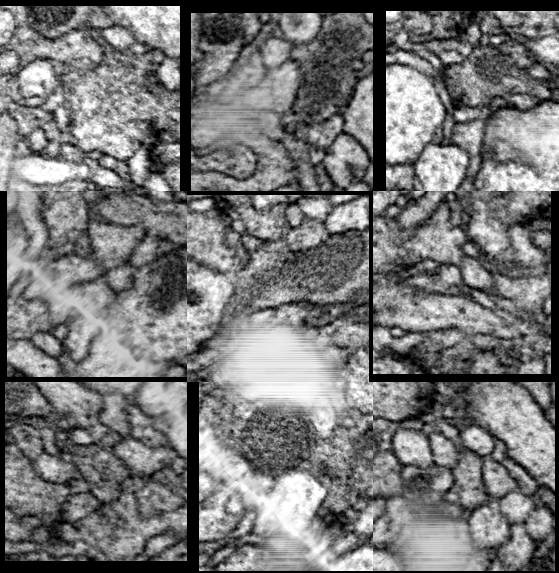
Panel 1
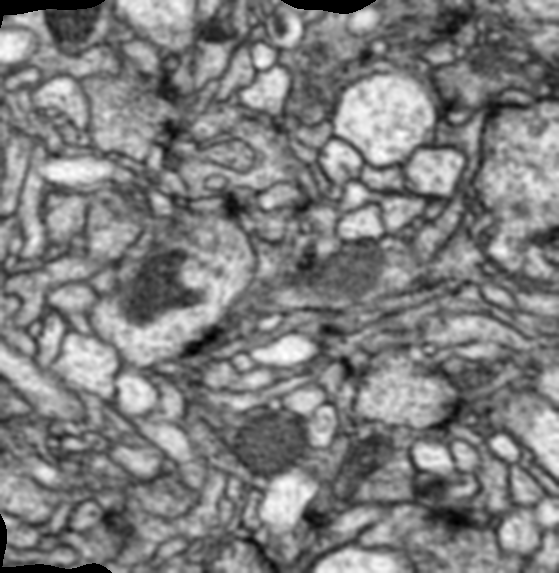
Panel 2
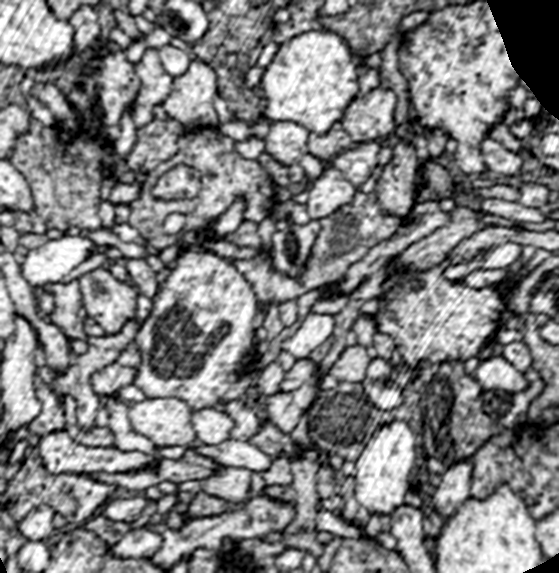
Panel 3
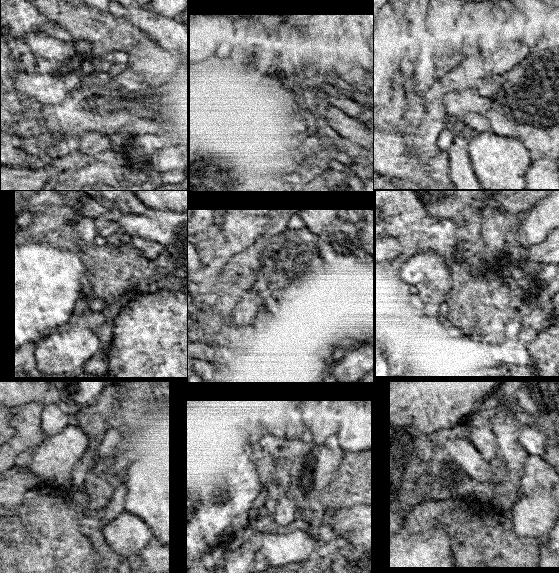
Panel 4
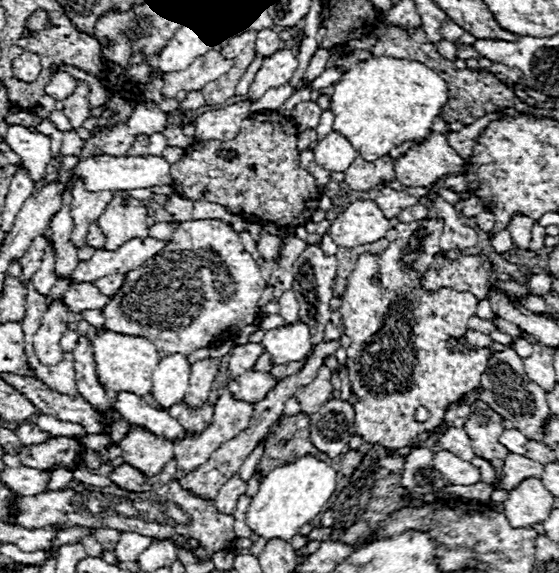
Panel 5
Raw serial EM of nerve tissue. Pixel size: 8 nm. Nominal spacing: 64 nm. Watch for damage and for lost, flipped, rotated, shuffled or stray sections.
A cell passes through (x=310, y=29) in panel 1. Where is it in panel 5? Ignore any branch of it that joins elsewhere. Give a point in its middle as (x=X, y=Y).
(x=288, y=1)

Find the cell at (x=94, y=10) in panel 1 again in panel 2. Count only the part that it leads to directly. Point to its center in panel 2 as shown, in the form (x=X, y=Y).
(x=121, y=30)

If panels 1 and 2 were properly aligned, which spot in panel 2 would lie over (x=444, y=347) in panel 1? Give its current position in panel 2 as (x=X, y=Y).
(x=469, y=361)

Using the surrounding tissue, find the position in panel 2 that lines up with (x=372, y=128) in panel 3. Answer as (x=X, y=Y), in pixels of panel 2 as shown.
(x=429, y=182)

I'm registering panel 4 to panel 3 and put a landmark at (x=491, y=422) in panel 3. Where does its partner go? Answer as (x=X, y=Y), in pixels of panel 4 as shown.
(x=442, y=488)

